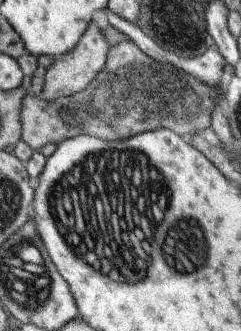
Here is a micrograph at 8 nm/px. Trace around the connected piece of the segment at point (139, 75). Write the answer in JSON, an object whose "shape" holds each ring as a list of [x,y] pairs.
{"shape":[[[121,41],[110,47],[103,65],[103,69],[99,69],[93,81],[85,89],[73,95],[55,101],[43,101],[41,96],[25,94],[19,109],[20,139],[25,141],[33,152],[41,149],[45,143],[58,144],[79,134],[90,134],[91,137],[103,141],[123,141],[123,138],[155,129],[174,130],[179,137],[186,140],[189,140],[195,131],[209,136],[211,109],[219,99],[222,99],[222,93],[217,89],[199,83],[197,79],[189,77],[187,73],[181,73],[179,69],[173,69],[171,65],[158,64],[153,59],[149,59],[145,53],[141,53],[135,44],[129,41]]]}

